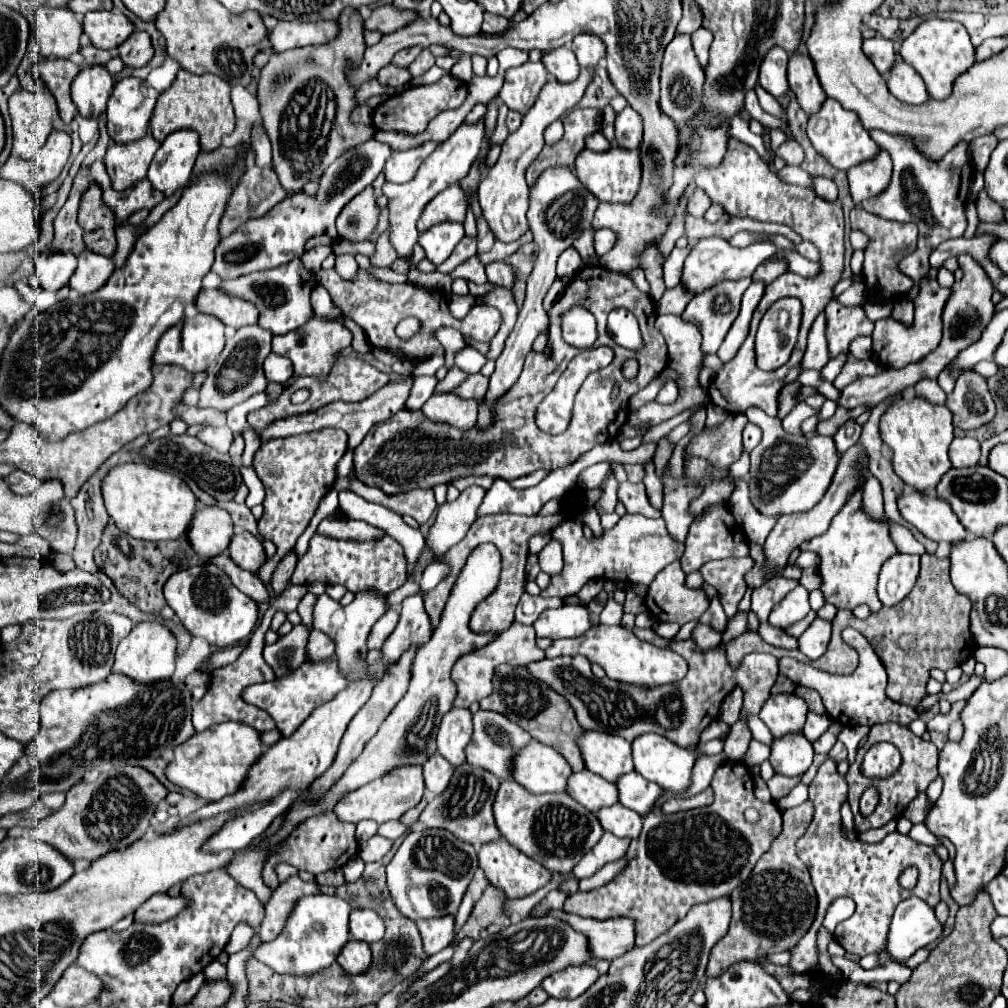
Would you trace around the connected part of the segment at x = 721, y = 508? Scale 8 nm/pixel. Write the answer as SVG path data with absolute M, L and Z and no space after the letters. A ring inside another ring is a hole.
M721 500L721 502L707 506L703 510L703 514L693 520L693 524L689 528L687 542L685 542L685 552L683 552L679 562L681 562L681 568L687 574L691 574L691 572L697 572L709 560L741 558L741 556L747 556L747 554L749 554L749 548L747 548L747 542L745 542L745 534L739 530L731 510L727 508L727 500Z

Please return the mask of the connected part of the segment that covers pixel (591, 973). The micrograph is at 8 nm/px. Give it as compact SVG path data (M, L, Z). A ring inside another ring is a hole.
M591 964L567 966L565 970L559 970L547 976L541 982L541 988L553 998L577 998L589 986L593 986L597 978L599 978L599 972Z

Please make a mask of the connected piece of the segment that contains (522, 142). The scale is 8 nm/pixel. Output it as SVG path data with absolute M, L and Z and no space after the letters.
M583 68L581 76L573 84L557 84L557 80L551 78L541 88L539 98L535 100L535 104L525 114L519 130L511 132L507 136L507 140L503 142L501 156L499 156L497 164L493 168L489 168L487 176L479 184L479 192L477 192L483 216L489 222L489 228L497 236L497 240L513 242L513 240L519 240L521 234L525 234L529 230L529 220L527 220L529 188L525 184L525 170L535 160L535 156L541 152L541 148L545 144L543 142L543 130L553 120L559 120L567 110L571 110L583 98L583 92L585 92L587 84L591 82L591 78L593 78L591 68Z

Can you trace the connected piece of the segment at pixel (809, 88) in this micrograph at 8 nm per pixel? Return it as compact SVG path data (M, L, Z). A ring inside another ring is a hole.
M791 54L787 78L789 78L789 88L795 92L795 98L799 106L805 110L805 114L807 116L817 114L827 96L819 84L813 60L803 54Z

